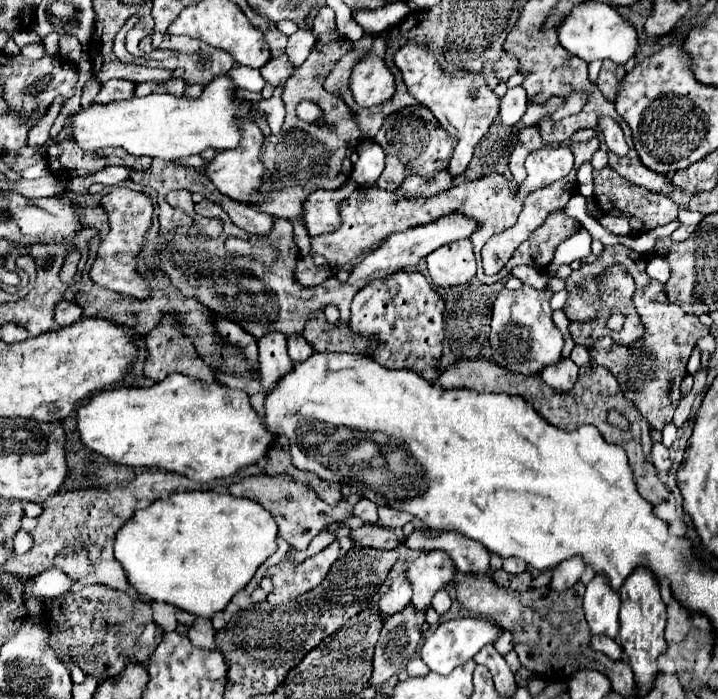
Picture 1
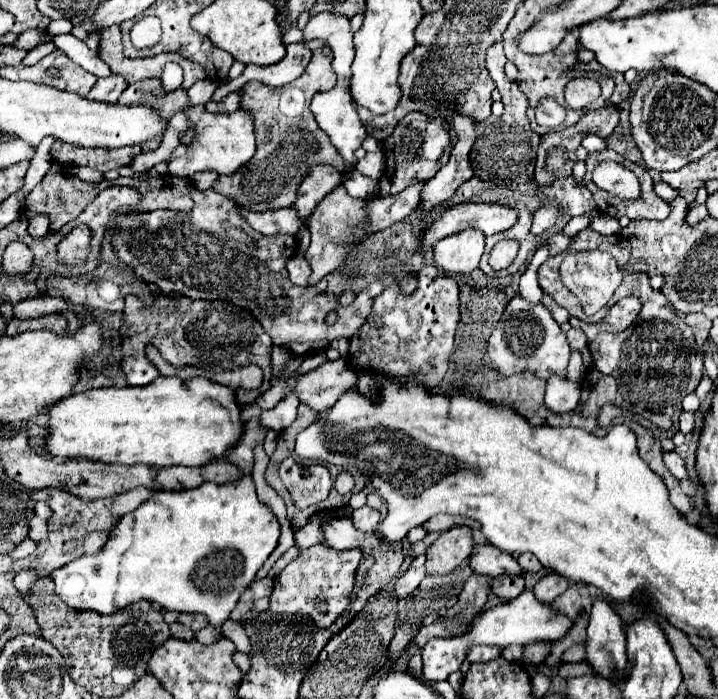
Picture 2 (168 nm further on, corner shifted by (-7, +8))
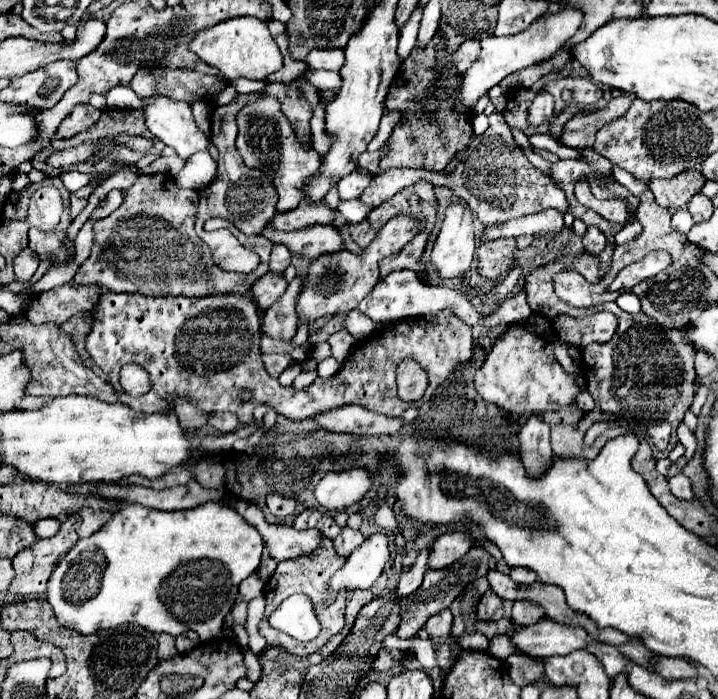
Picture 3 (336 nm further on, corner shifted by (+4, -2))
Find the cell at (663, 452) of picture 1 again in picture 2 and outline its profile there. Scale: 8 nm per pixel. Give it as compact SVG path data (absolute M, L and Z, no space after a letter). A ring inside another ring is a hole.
M670 452L670 454L664 454L664 464L668 466L668 470L678 478L678 480L686 480L688 478L688 472L686 472L686 464L684 464L684 458L678 456L676 452Z

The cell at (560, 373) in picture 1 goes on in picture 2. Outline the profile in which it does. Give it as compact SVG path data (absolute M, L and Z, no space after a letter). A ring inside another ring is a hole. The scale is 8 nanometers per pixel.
M552 376L546 384L544 406L554 414L564 414L576 408L580 400L580 386L560 376Z

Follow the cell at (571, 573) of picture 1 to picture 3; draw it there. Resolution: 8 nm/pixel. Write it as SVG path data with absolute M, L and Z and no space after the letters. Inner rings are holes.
M521 600L521 602L515 602L511 618L513 618L513 624L533 624L543 616L545 616L545 610L541 608L541 604L531 600Z

